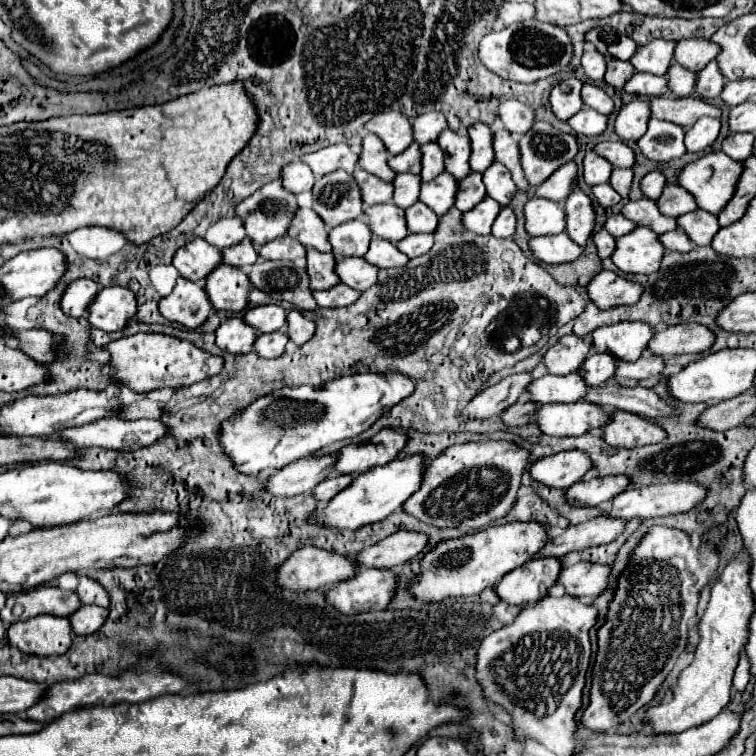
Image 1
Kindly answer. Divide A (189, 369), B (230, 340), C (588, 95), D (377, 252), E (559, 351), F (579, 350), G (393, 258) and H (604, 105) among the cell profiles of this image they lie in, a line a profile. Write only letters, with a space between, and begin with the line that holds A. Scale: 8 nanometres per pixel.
A
B
C H
D G
E F

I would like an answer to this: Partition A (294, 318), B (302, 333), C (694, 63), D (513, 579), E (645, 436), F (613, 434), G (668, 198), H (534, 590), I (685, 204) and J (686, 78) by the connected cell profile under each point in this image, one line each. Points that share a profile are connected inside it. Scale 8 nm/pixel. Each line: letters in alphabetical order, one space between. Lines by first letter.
A B
C
D H
E F
G I
J

